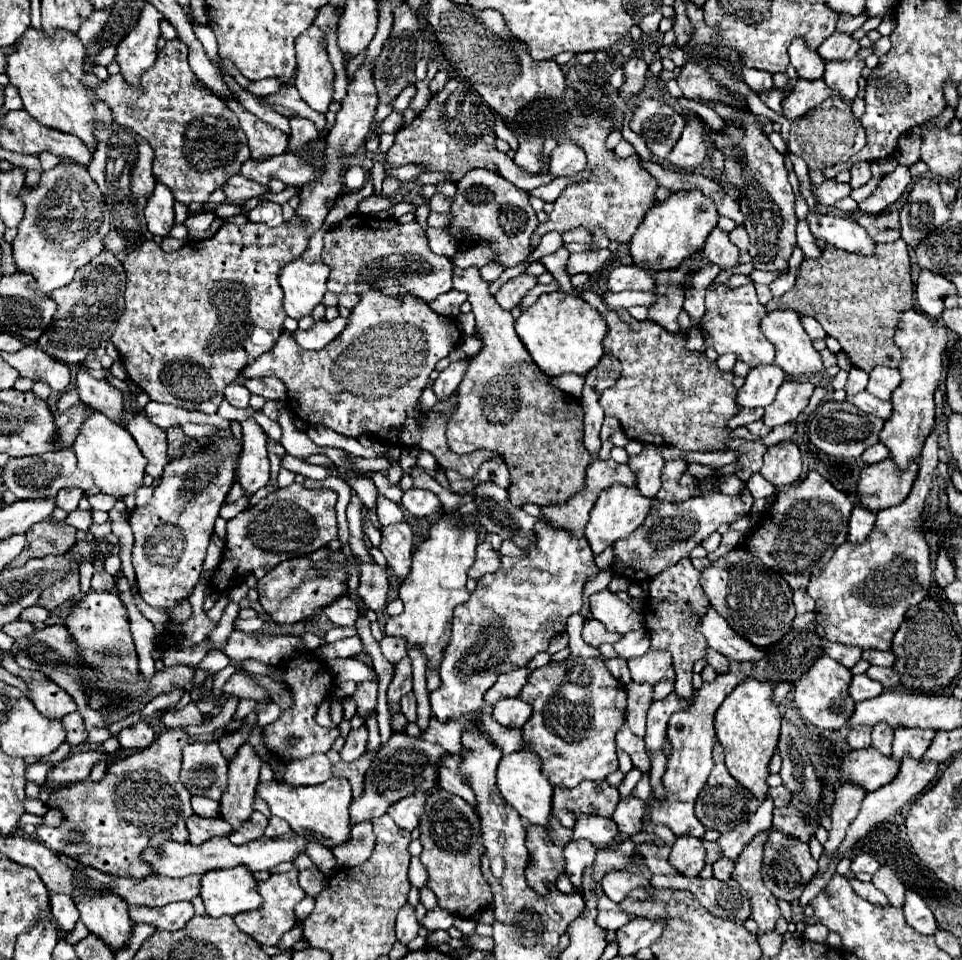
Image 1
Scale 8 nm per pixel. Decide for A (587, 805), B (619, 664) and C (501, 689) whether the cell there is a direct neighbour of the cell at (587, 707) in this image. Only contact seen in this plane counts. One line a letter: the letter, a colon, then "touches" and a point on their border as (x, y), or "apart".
A: touches (579, 783)
B: touches (610, 673)
C: touches (524, 685)

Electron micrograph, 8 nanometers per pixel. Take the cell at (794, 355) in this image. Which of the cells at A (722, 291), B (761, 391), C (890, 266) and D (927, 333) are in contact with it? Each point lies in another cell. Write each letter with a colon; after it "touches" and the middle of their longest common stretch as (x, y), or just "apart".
A: touches (766, 337)
B: touches (781, 368)
C: touches (786, 308)
D: apart

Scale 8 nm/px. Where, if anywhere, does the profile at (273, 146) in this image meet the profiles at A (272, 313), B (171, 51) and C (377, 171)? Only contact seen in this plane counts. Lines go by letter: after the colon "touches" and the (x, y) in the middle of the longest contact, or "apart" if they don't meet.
A: apart
B: touches (239, 124)
C: apart

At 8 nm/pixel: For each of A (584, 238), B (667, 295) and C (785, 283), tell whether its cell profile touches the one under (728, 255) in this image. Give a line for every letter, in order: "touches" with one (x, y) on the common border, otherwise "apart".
A: apart
B: touches (704, 256)
C: apart

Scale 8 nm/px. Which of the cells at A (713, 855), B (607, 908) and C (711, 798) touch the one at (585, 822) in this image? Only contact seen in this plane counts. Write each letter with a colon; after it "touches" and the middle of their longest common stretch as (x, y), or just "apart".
A: apart
B: apart
C: apart

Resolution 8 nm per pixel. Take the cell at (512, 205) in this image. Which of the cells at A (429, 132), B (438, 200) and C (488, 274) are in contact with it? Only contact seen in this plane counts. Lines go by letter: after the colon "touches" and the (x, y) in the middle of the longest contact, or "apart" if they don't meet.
A: touches (499, 174)
B: touches (452, 204)
C: touches (500, 264)

